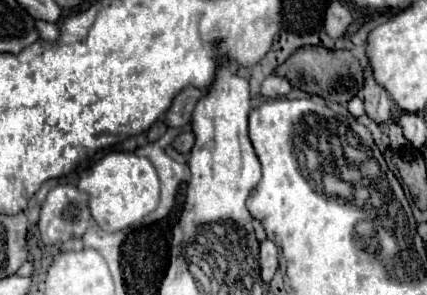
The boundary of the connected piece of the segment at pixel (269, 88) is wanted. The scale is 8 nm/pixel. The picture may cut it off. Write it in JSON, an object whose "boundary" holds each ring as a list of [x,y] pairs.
{"boundary":[[[273,74],[271,78],[267,78],[267,80],[263,82],[263,88],[261,88],[261,92],[263,92],[267,98],[287,96],[291,90],[293,90],[291,82],[289,82],[287,78],[283,78],[283,76],[277,76],[277,74]]]}

